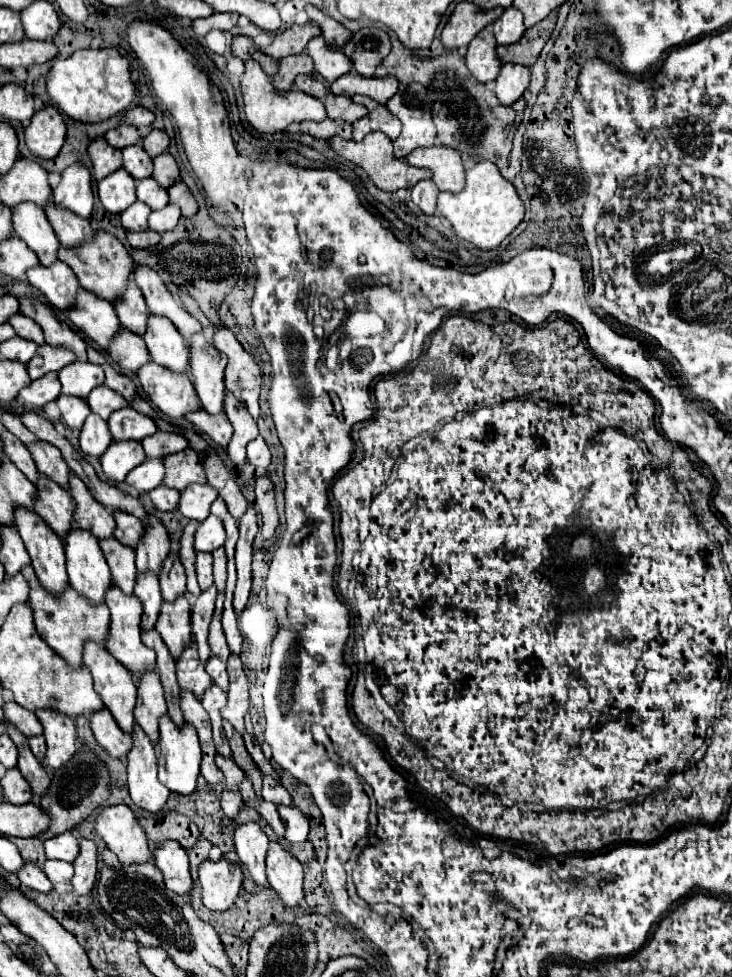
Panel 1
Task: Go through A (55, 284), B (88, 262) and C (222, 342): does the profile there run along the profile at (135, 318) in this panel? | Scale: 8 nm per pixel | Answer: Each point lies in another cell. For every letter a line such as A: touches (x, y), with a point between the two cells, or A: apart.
A: apart
B: touches (123, 291)
C: apart

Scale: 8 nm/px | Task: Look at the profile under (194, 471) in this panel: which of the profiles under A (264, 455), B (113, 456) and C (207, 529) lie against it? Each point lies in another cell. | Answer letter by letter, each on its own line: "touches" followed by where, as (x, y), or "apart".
A: apart
B: apart
C: apart

